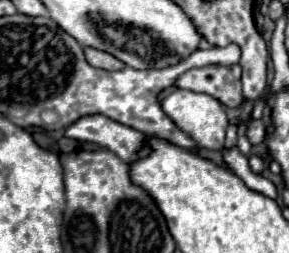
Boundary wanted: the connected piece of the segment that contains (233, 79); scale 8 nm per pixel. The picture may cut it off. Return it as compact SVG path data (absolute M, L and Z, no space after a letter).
M203 66L191 68L181 74L175 82L177 88L187 88L193 92L203 92L217 98L227 108L237 108L243 102L241 94L241 66Z

